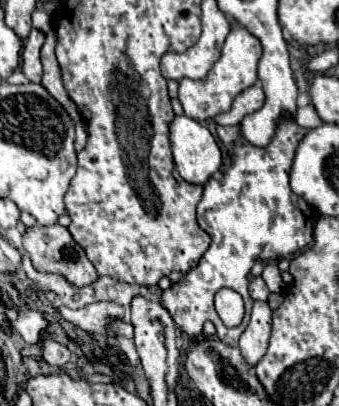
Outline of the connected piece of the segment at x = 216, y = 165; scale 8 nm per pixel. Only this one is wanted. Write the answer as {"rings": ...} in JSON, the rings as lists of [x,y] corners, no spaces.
{"rings":[[[184,114],[170,124],[170,146],[178,174],[190,184],[206,184],[222,166],[222,152],[210,130]]]}

